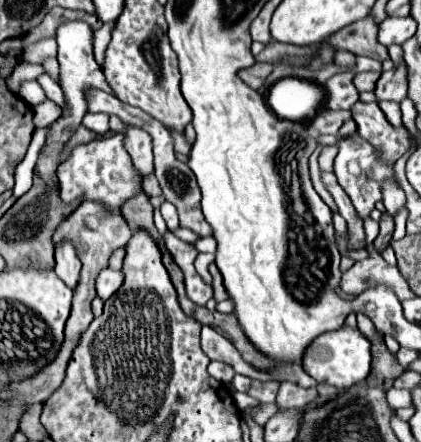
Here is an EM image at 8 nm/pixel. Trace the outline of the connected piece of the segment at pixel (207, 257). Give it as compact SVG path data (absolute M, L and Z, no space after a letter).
M199 253L197 255L197 259L195 259L195 269L199 271L199 275L211 285L211 275L209 275L209 271L207 271L207 267L209 267L209 263L215 259L215 255L211 255L211 253Z

